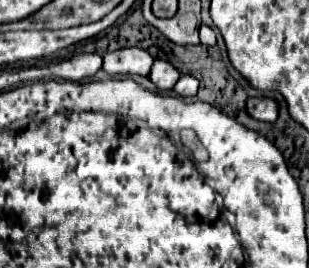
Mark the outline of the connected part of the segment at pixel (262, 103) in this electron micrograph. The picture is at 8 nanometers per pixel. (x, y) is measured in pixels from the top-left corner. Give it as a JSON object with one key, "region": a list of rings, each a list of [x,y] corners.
{"region":[[[256,96],[246,100],[246,110],[252,118],[264,122],[276,122],[278,118],[278,102],[268,96]]]}

